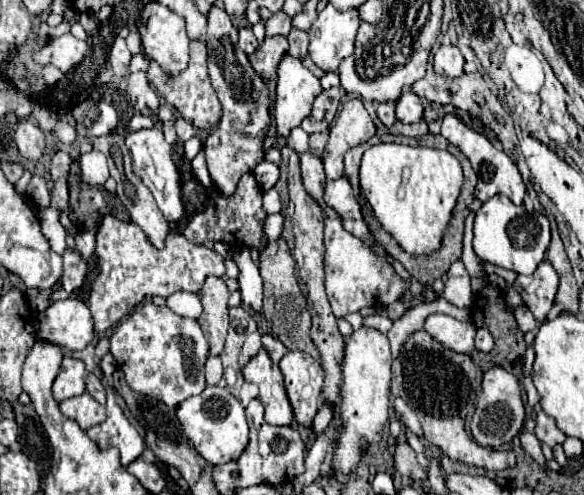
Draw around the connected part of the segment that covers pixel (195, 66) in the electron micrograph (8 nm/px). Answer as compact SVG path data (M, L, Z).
M192 41L190 43L190 65L186 71L182 71L180 75L176 75L174 79L166 79L162 69L156 65L156 63L150 63L150 69L148 69L148 79L150 83L158 89L160 95L164 95L164 99L176 107L176 111L192 121L192 125L196 129L202 129L202 131L208 131L212 125L218 123L218 119L222 117L222 105L216 97L216 91L212 89L210 85L210 79L208 79L208 69L206 69L206 45L202 41Z

